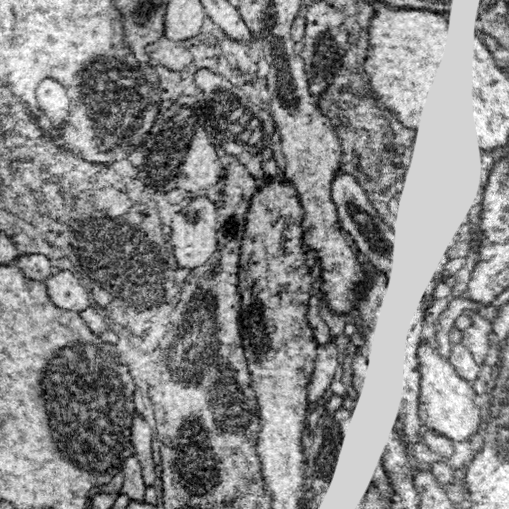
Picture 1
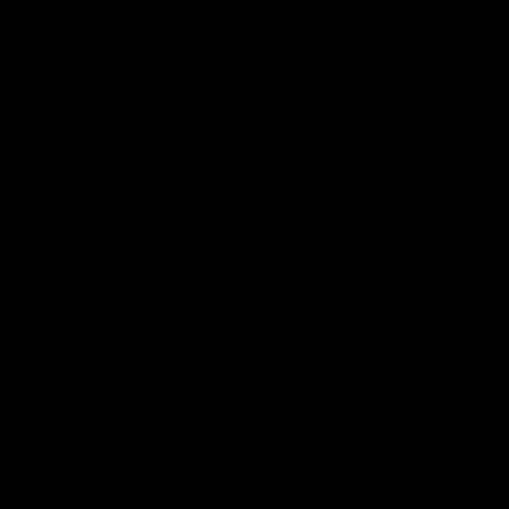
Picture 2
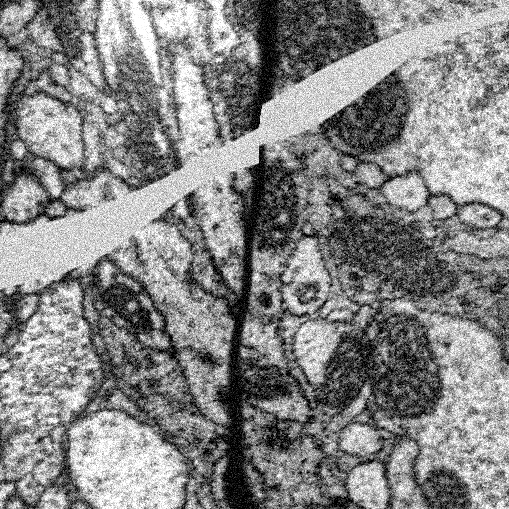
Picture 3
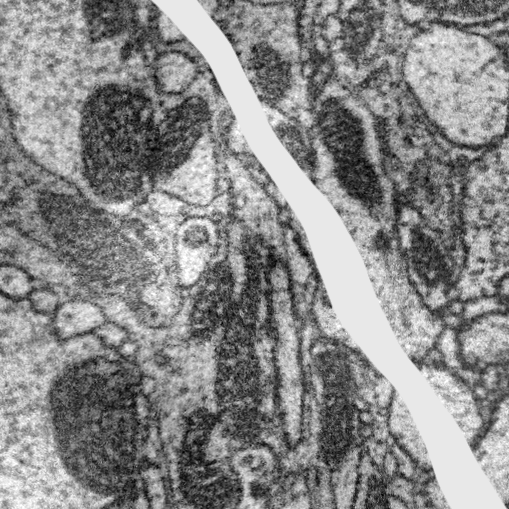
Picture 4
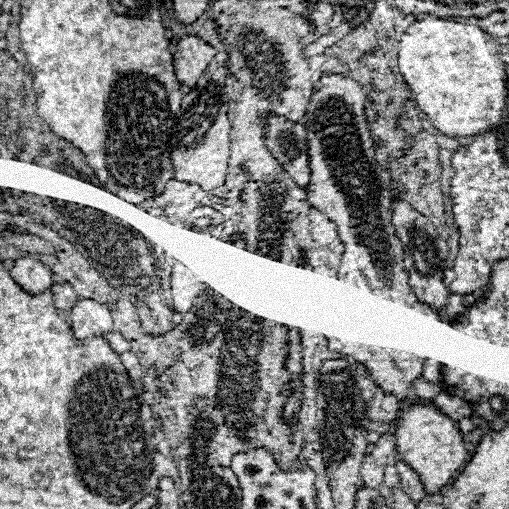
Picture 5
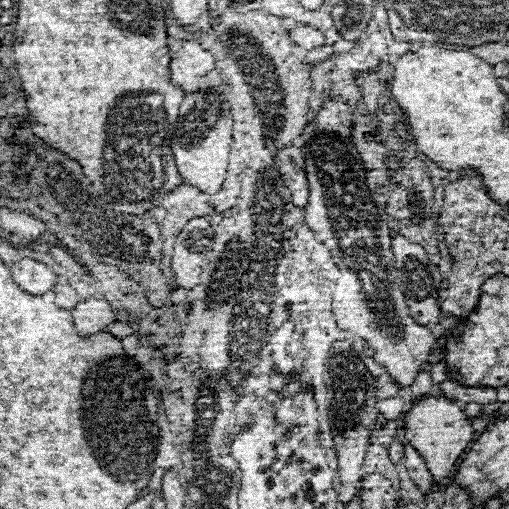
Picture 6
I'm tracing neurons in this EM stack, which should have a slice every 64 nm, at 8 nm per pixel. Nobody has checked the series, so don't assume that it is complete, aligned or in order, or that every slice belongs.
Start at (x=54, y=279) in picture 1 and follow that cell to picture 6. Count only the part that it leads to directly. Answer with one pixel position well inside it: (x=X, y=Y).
(x=92, y=316)

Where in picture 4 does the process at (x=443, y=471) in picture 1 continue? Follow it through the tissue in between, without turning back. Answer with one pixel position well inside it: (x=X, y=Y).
(x=391, y=467)

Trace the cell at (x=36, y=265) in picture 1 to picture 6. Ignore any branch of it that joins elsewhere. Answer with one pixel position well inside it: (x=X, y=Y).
(x=66, y=297)

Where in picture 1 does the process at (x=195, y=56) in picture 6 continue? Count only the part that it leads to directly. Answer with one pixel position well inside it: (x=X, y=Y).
(x=171, y=55)

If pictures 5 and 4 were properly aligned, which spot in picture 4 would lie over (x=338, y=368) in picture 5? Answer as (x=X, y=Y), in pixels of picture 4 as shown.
(x=330, y=354)

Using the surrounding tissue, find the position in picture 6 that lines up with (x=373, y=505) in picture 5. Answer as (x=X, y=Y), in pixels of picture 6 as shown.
(x=379, y=485)

